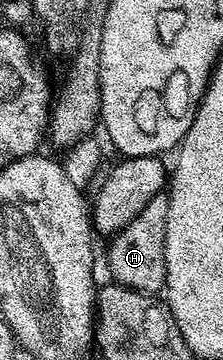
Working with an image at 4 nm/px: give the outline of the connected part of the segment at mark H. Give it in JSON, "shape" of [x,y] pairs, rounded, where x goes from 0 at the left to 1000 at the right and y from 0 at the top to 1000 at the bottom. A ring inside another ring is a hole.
{"shape":[[[731,539],[682,550],[646,583],[556,639],[489,669],[493,678],[493,756],[525,786],[596,808],[709,817],[744,797],[744,642],[753,639],[758,542]]]}

